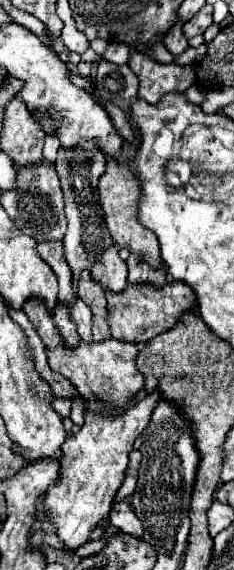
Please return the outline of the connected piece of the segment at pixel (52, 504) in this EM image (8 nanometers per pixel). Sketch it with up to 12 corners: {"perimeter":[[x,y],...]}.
{"perimeter":[[160,394],[86,412],[44,506],[66,552],[90,542]]}

